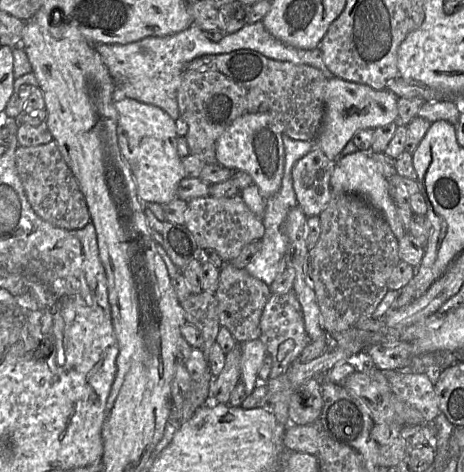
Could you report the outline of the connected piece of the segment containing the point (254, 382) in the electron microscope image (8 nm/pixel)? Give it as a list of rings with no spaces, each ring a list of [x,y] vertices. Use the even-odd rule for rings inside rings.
[[[259,339],[241,344],[241,381],[246,387],[247,396],[260,384],[258,372],[267,354],[266,346]]]

